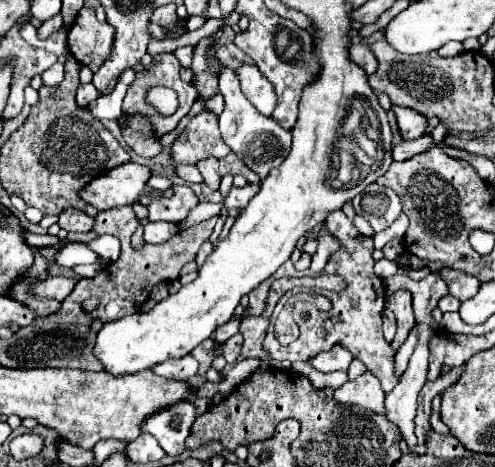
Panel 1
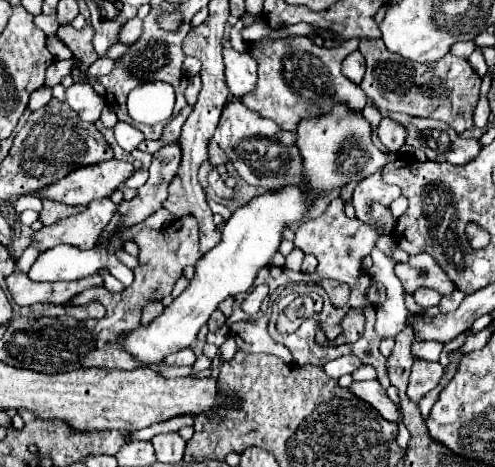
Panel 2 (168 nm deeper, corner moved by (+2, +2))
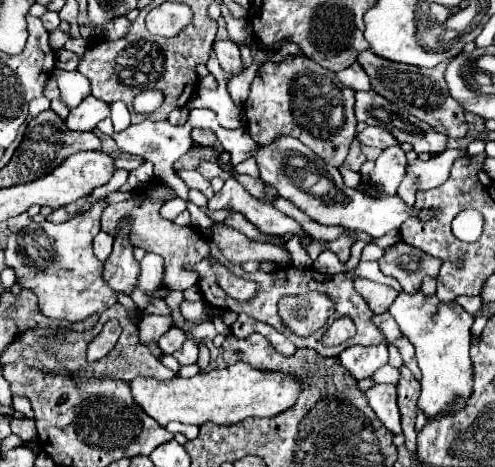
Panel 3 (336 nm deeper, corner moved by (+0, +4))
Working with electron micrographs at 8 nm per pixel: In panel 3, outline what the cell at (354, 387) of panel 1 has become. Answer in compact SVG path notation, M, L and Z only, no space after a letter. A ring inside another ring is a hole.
M376 384L372 390L366 392L368 404L378 416L378 420L392 432L400 434L400 412L396 404L396 386L392 384Z

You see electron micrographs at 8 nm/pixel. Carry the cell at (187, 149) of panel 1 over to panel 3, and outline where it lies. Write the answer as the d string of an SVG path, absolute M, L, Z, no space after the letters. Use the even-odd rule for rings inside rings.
M120 234L114 240L112 254L106 260L106 270L104 270L104 280L112 290L118 294L132 294L132 290L138 286L138 276L140 276L140 264L132 256L132 246L128 244L128 236Z

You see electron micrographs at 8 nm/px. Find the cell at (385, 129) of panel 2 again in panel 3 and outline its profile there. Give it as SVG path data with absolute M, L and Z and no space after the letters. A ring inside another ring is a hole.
M368 126L362 132L358 132L356 136L364 146L372 146L372 148L388 148L392 144L396 144L396 138L392 138L390 132L384 132L384 128L376 128L376 126Z

